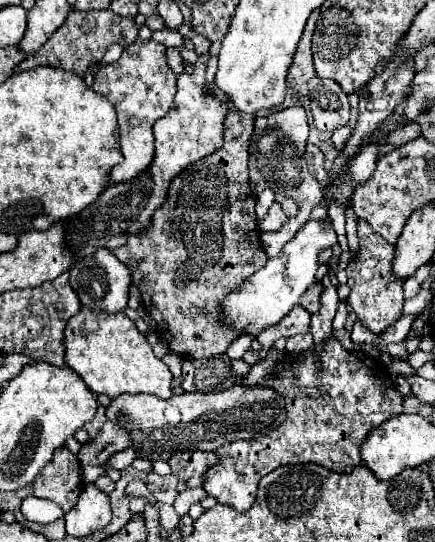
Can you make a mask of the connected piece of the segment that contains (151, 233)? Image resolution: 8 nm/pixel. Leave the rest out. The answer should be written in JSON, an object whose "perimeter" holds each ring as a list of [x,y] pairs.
{"perimeter":[[[231,108],[223,124],[223,148],[207,158],[201,158],[199,162],[193,162],[171,182],[167,202],[153,214],[147,234],[129,238],[121,248],[113,250],[113,254],[131,270],[131,278],[139,286],[145,312],[157,324],[157,334],[163,340],[169,340],[165,344],[177,356],[211,358],[215,354],[227,352],[231,342],[241,334],[223,322],[221,300],[227,294],[239,290],[241,284],[245,284],[249,276],[261,270],[267,262],[267,256],[259,244],[255,194],[247,176],[247,150],[255,128],[255,116]]]}

